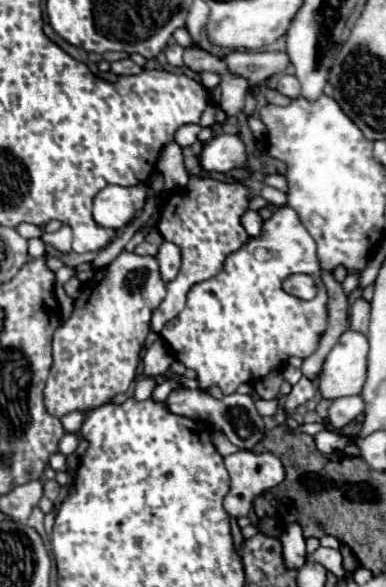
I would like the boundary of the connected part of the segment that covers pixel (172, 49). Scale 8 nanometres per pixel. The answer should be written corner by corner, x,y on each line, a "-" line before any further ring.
172,43
172,45
168,45
166,47
166,59
168,59
168,63
174,67
182,67
184,65
182,60
182,54
184,52
184,47
180,47
180,45
176,45
176,43

